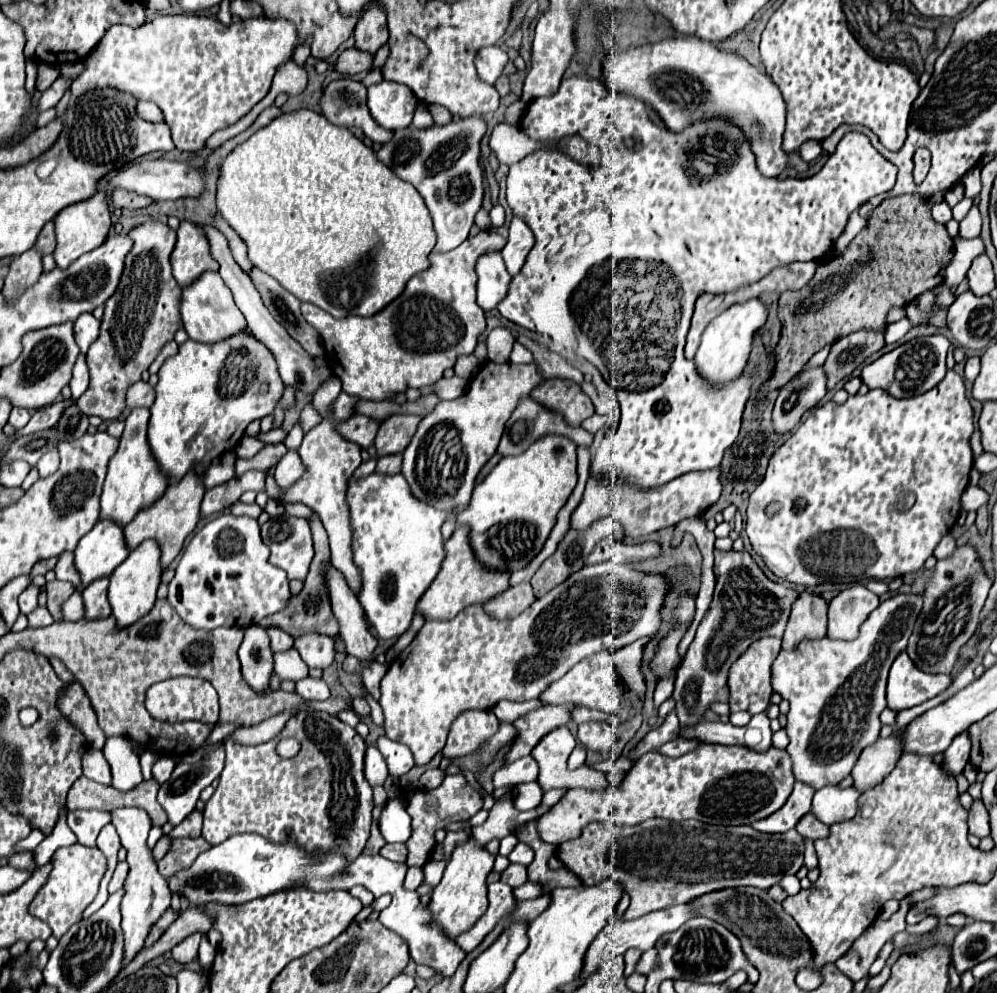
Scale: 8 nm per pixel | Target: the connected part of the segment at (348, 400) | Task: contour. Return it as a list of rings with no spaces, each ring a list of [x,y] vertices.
[[[340,394],[332,406],[332,414],[336,420],[348,420],[352,414],[354,414],[354,404],[358,400],[354,396],[348,396],[348,394]]]

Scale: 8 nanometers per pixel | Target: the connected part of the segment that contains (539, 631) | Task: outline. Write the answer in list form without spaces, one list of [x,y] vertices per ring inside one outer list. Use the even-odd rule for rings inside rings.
[[[600,562],[600,564],[594,564],[594,566],[584,566],[582,570],[570,574],[570,578],[566,578],[560,586],[552,588],[548,594],[544,594],[542,598],[536,598],[532,602],[532,606],[528,606],[522,614],[518,614],[514,618],[508,618],[508,620],[496,620],[496,618],[492,618],[490,614],[484,612],[482,604],[468,606],[466,610],[462,610],[462,614],[458,614],[452,620],[426,620],[426,624],[422,626],[422,630],[414,636],[414,640],[410,642],[410,646],[396,658],[396,664],[394,662],[390,664],[388,672],[384,674],[384,678],[380,682],[380,690],[382,690],[380,706],[382,706],[384,718],[386,718],[386,724],[384,724],[386,738],[408,746],[412,750],[412,754],[414,754],[416,766],[424,766],[424,764],[428,764],[434,758],[436,752],[440,752],[444,748],[444,742],[446,742],[446,734],[450,730],[450,724],[458,718],[458,714],[462,714],[466,710],[490,710],[500,700],[522,702],[522,700],[528,700],[530,696],[540,696],[554,680],[560,680],[580,660],[584,660],[584,658],[588,658],[588,656],[592,656],[596,652],[602,652],[602,650],[622,648],[622,646],[626,646],[626,644],[630,644],[630,642],[634,642],[634,640],[638,640],[642,636],[650,636],[650,634],[658,632],[658,628],[662,624],[660,610],[664,606],[666,592],[670,590],[670,582],[664,576],[658,576],[658,574],[638,572],[636,568],[632,568],[632,564],[620,564],[620,578],[618,578],[616,572],[618,572],[618,568],[612,570],[612,564],[610,562]]]

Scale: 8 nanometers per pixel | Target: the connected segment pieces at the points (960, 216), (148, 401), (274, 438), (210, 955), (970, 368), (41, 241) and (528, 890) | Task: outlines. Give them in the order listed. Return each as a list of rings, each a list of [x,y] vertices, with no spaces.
[[[964,198],[964,200],[960,200],[960,202],[952,208],[952,210],[954,210],[954,220],[958,220],[958,222],[964,220],[964,216],[968,214],[968,210],[972,208],[972,202],[974,202],[972,198]]]
[[[136,382],[128,388],[128,396],[126,396],[126,406],[128,408],[150,408],[154,404],[154,388],[148,382]]]
[[[282,428],[273,429],[268,432],[268,434],[258,434],[258,438],[266,444],[277,444],[284,442],[286,439],[287,433],[283,432]]]
[[[202,936],[202,940],[200,940],[200,952],[198,952],[200,966],[212,966],[212,962],[214,962],[214,954],[216,954],[216,948],[210,946],[208,936]]]
[[[970,356],[970,358],[966,360],[966,370],[964,370],[966,380],[974,382],[976,376],[978,376],[978,372],[980,372],[980,358],[978,358],[978,356]]]
[[[48,222],[40,236],[38,236],[38,242],[36,242],[36,248],[42,252],[42,254],[52,254],[54,248],[56,248],[56,234],[54,234],[54,224]]]
[[[526,882],[522,884],[520,888],[514,888],[514,896],[518,900],[530,900],[530,898],[536,898],[536,896],[542,896],[542,888],[538,888],[540,884],[532,884],[532,882]]]

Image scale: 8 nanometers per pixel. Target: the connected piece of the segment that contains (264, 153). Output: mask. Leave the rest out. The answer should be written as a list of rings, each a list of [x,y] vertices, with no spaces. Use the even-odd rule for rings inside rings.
[[[298,110],[298,112],[290,112],[284,114],[276,120],[272,120],[266,128],[258,130],[256,134],[252,134],[244,144],[236,146],[226,160],[222,162],[222,174],[218,180],[218,194],[216,194],[216,204],[218,210],[222,214],[222,218],[234,228],[234,232],[246,242],[248,248],[248,258],[250,262],[260,268],[262,272],[270,274],[274,280],[280,282],[282,288],[286,288],[290,294],[298,296],[300,302],[310,302],[314,306],[320,306],[322,310],[326,310],[328,314],[332,314],[334,318],[342,318],[344,310],[340,306],[334,306],[328,298],[326,298],[326,284],[332,282],[336,276],[340,276],[346,268],[350,266],[364,266],[366,268],[366,292],[362,296],[362,300],[358,302],[358,306],[354,308],[354,314],[358,316],[372,316],[374,312],[384,310],[394,298],[398,298],[406,286],[406,282],[416,276],[418,272],[424,272],[430,262],[428,262],[428,254],[432,252],[434,244],[436,244],[436,234],[432,228],[432,218],[428,208],[422,202],[422,196],[418,194],[418,190],[414,190],[414,186],[410,182],[400,180],[388,166],[384,166],[372,148],[366,148],[348,128],[340,128],[332,122],[328,122],[322,114],[316,114],[312,110]]]

